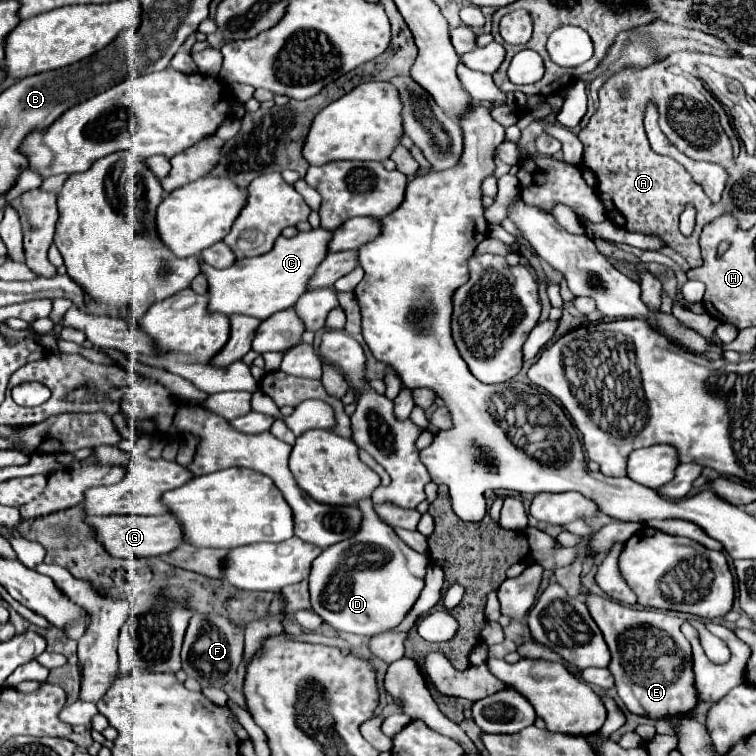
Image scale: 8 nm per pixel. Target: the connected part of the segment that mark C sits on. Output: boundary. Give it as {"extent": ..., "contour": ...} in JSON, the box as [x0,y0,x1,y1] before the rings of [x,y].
{"extent":[203,228,331,320],"contour":[[[315,228],[309,232],[299,232],[293,238],[279,236],[275,240],[275,246],[255,258],[237,260],[229,268],[213,268],[203,264],[203,274],[209,282],[209,312],[219,312],[225,316],[231,314],[245,314],[245,316],[257,316],[259,320],[269,318],[275,312],[291,308],[297,298],[305,292],[307,280],[313,276],[317,264],[327,254],[327,242],[331,238],[331,232],[323,228]]]}

